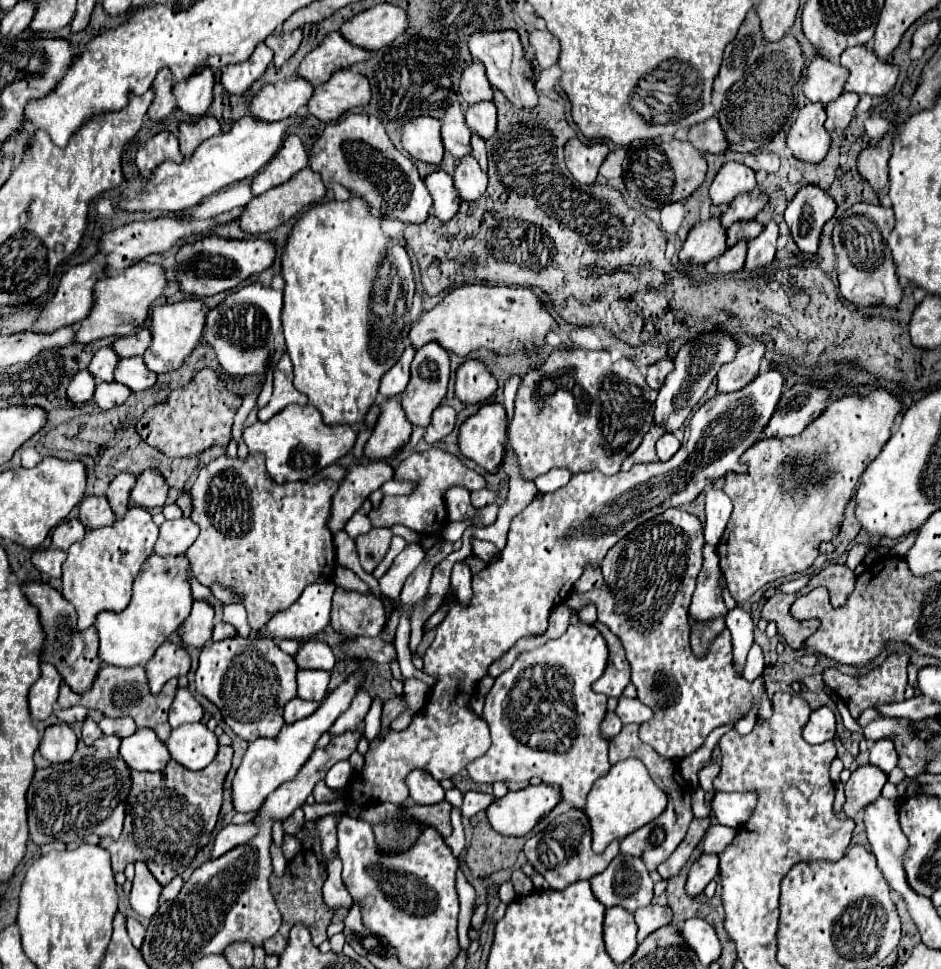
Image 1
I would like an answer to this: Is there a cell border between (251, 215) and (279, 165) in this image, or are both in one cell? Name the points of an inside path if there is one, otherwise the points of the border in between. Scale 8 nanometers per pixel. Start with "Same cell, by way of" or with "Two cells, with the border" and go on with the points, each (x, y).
Two cells, with the border (253, 197), (264, 194), (264, 192), (274, 188), (274, 186), (288, 182), (294, 174), (308, 167)

